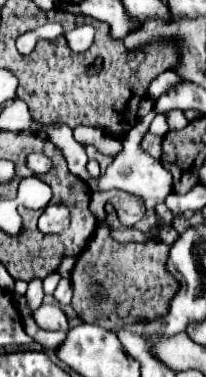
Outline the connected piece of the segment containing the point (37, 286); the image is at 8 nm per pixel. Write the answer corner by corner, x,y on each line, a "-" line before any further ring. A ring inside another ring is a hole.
36,278
29,282
25,296
27,299
28,307
31,310
31,312
34,312
41,306
44,295
45,293
43,291
41,279

